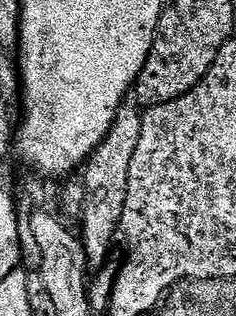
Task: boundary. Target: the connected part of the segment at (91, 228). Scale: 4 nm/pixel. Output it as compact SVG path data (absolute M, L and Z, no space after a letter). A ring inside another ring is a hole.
M122 107L116 113L116 119L106 139L92 153L82 169L85 194L82 240L88 268L92 271L99 271L109 264L108 256L112 253L112 244L115 243L116 237L118 241L118 234L121 232L120 220L126 207L126 191L130 183L130 163L134 159L134 147L138 147L138 138L142 135L141 110L128 108Z

